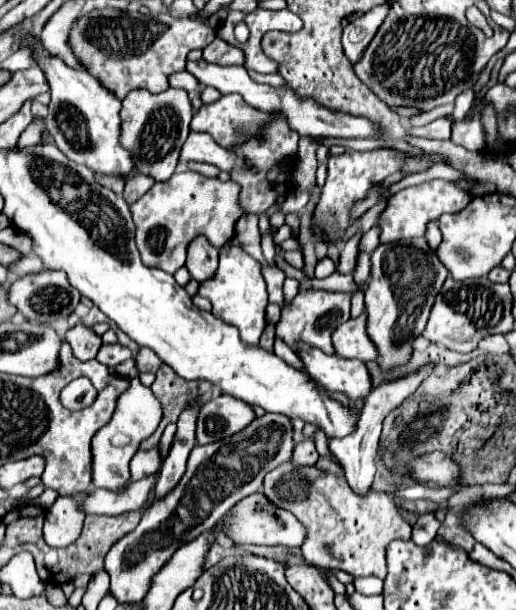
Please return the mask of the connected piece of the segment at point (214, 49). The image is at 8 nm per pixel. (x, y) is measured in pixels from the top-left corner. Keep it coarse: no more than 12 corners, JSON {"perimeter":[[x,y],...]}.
{"perimeter":[[216,38],[204,60],[220,66],[244,66],[244,52]]}

